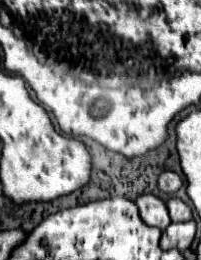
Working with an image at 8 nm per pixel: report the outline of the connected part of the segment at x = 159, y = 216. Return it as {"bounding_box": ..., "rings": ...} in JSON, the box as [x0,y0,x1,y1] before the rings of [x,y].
{"bounding_box":[137,194,171,228],"rings":[[[143,194],[137,200],[139,206],[139,216],[149,224],[149,226],[157,226],[157,228],[167,228],[171,224],[171,218],[167,214],[167,206],[165,200],[155,196],[155,194]]]}

